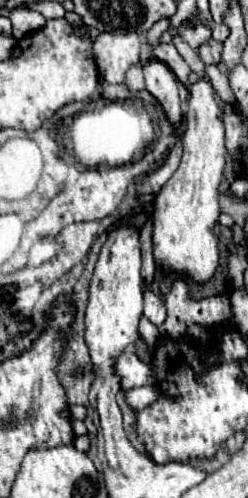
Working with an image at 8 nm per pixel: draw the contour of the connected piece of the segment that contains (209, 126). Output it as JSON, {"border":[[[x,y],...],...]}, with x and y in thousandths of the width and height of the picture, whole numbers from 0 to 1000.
{"border":[[[794,163],[770,175],[730,331],[625,400],[617,516],[633,540],[706,544],[778,568],[835,568],[867,552],[883,536],[883,492],[859,456],[891,432],[875,396],[899,335],[907,255],[891,247],[891,219],[867,207],[867,179],[835,163]]]}

